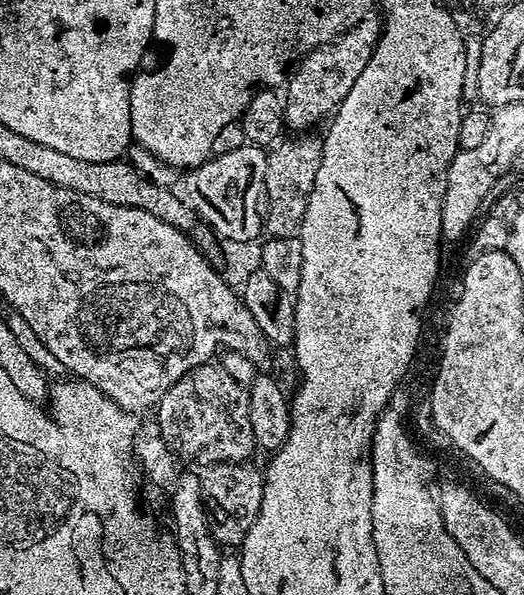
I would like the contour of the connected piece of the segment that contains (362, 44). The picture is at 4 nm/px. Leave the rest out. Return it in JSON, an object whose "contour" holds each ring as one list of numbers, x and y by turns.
{"contour":[[379,15,363,16,350,30,346,30,329,44,324,44,321,48,307,53,291,69,286,80,288,93,284,92,282,96,284,123,289,133,307,133,315,129,312,128,315,124,323,125,335,113,346,98,346,94,350,94,354,82,358,82,358,74,366,70,366,62,370,62,370,54,374,54,378,46,381,31,382,20]]}

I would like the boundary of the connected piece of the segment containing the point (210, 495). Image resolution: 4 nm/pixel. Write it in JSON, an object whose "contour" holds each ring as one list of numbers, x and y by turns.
{"contour":[[218,463,201,471,202,480,199,480,198,487,206,511,208,528,211,537,221,547,239,547,260,509,264,477,263,473,251,464]]}

